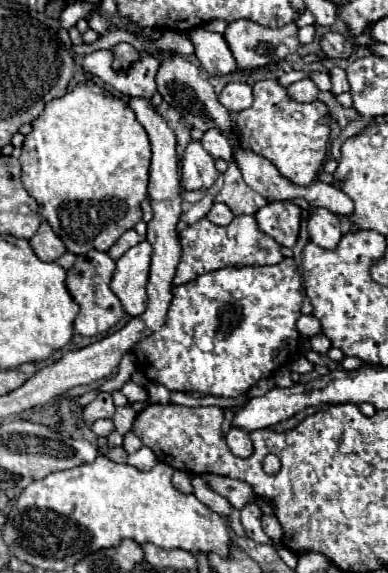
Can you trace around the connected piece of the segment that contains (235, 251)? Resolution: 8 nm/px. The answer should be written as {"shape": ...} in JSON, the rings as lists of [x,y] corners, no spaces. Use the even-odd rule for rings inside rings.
{"shape":[[[236,216],[228,226],[216,226],[210,220],[202,218],[196,224],[188,226],[184,232],[180,232],[180,246],[182,256],[180,264],[176,268],[174,286],[186,284],[196,280],[198,276],[206,272],[214,272],[224,266],[266,266],[266,264],[278,264],[280,258],[280,244],[260,232],[254,216]]]}

